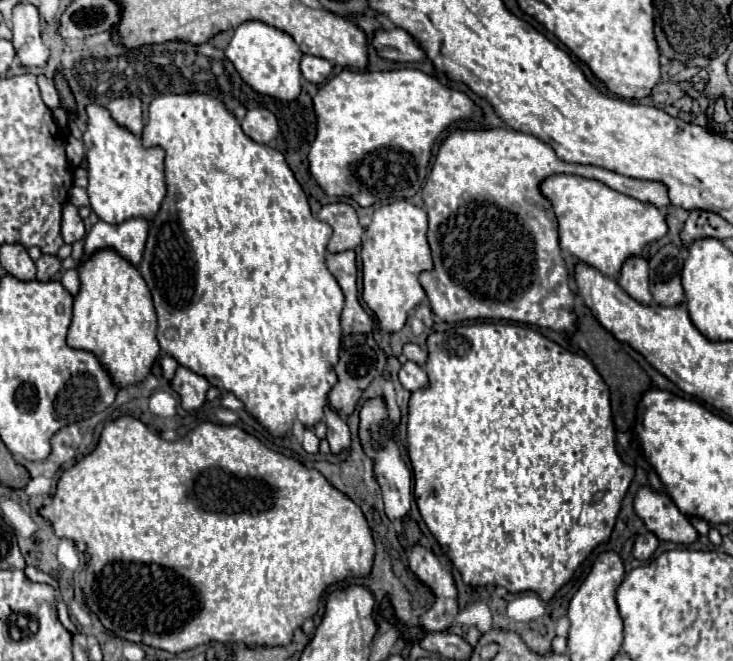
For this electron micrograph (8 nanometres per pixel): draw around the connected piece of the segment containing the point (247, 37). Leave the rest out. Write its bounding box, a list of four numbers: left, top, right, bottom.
[225,20,303,100]

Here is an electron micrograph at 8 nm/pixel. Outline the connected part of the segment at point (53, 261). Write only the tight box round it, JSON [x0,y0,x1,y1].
[35,254,61,282]

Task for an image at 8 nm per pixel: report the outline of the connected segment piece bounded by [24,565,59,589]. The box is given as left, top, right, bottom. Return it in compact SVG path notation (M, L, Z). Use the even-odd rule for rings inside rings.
M27 565L24 572L27 578L32 582L49 584L55 589L58 589L59 587L58 582L52 576L38 570L34 566Z

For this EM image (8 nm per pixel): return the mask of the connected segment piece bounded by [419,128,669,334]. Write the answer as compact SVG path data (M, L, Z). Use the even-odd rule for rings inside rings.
M511 128L491 130L455 130L451 132L435 158L429 178L423 186L423 202L429 216L427 240L431 246L433 268L419 274L419 282L429 298L431 310L443 322L463 320L509 320L541 328L553 328L565 334L577 332L577 316L573 312L575 292L569 288L569 270L559 248L559 228L551 202L541 194L541 182L553 174L577 174L599 180L609 188L655 204L669 206L667 188L659 182L635 180L599 166L569 164L557 158L555 150L543 140Z

